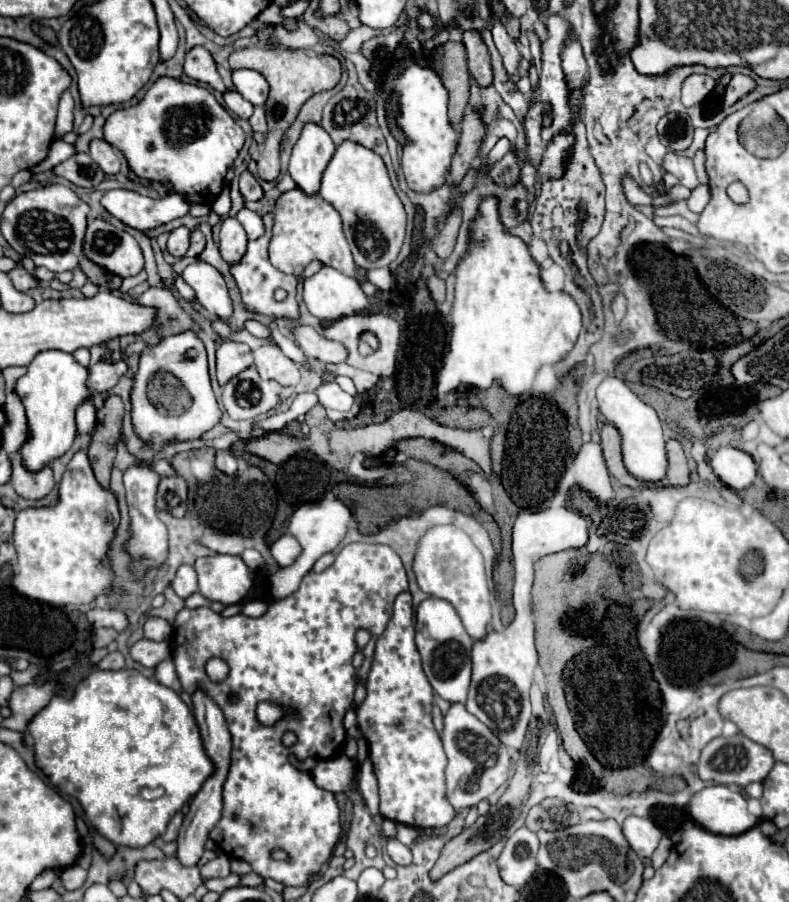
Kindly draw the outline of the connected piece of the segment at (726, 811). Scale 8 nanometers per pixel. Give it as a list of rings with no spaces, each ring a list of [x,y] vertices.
[[[711,786],[693,794],[687,806],[691,818],[713,834],[741,834],[759,820],[747,812],[745,798],[729,786]]]

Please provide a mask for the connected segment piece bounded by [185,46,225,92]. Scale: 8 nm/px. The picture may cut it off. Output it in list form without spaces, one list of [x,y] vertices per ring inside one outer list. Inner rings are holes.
[[[195,46],[187,52],[187,56],[185,56],[185,74],[191,76],[193,80],[209,84],[217,92],[225,92],[225,84],[223,84],[219,72],[217,72],[215,60],[203,46]]]

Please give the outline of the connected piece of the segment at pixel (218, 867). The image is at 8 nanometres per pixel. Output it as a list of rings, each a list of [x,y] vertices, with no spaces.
[[[219,854],[217,858],[213,858],[211,862],[207,862],[201,868],[201,876],[203,878],[225,878],[225,876],[229,876],[229,858],[225,854]]]

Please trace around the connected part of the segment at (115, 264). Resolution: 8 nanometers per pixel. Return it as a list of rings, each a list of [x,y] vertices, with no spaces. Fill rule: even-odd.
[[[101,218],[89,222],[83,254],[97,266],[121,278],[137,276],[143,270],[143,254],[137,240]]]

